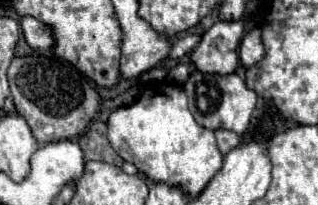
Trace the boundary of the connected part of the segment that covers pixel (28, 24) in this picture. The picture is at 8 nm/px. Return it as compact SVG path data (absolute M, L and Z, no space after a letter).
M22 17L20 25L22 25L24 39L32 49L50 49L52 47L52 33L40 21L36 21L34 17Z

